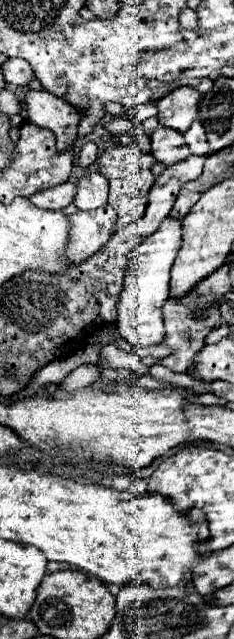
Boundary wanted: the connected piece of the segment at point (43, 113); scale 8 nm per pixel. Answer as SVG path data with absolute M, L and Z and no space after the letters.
M27 90L27 122L49 128L57 136L57 150L69 148L77 138L79 112L47 90Z

